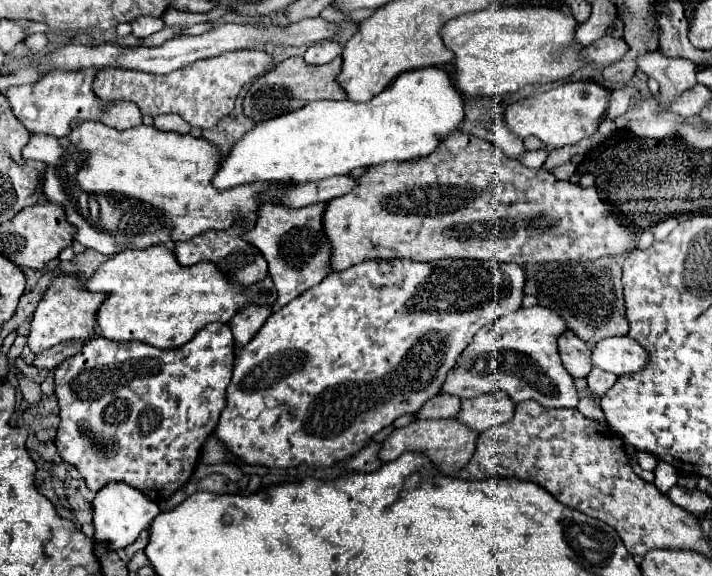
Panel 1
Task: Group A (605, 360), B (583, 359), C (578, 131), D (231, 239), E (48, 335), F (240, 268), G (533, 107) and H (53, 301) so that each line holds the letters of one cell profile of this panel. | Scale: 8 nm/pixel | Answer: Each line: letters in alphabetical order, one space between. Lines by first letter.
A
B
C G
D F
E H

